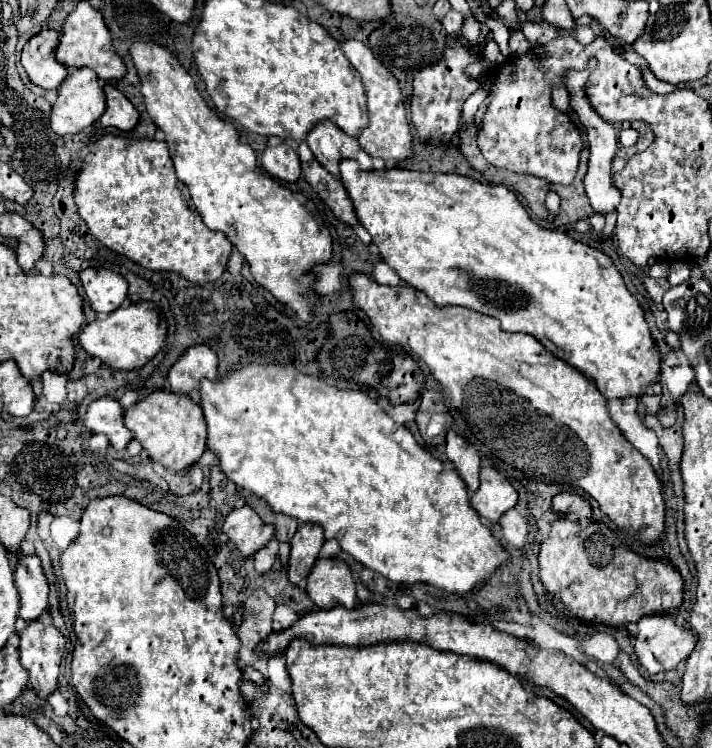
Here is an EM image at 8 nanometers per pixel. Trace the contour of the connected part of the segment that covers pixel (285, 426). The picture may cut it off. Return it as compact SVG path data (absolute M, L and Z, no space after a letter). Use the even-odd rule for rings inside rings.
M248 363L240 369L232 369L224 375L224 379L216 381L200 381L200 407L204 411L204 419L208 425L208 439L206 447L216 453L220 459L222 473L232 479L240 489L252 491L260 499L264 499L276 513L290 515L298 519L300 523L316 523L324 529L326 539L336 539L342 551L352 555L356 561L360 561L364 567L384 575L386 579L394 583L416 583L424 581L434 587L440 587L444 591L452 593L466 593L474 589L478 583L482 583L500 563L508 559L508 553L496 543L496 539L490 533L490 527L484 525L478 517L478 513L470 507L466 485L460 479L456 471L444 471L444 465L440 459L432 457L422 445L414 441L414 435L404 427L398 425L372 397L360 391L344 391L334 385L328 385L316 375L300 373L294 365L262 365L262 363Z

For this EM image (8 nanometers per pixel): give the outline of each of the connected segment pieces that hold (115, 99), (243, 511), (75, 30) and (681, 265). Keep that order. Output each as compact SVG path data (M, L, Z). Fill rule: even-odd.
M104 85L106 93L106 113L108 113L108 127L120 127L122 131L130 131L138 121L138 111L134 105L112 85Z
M248 505L234 509L228 515L222 531L236 545L236 549L240 551L242 557L252 557L274 535L274 527L266 525Z
M80 1L76 5L76 9L66 17L62 33L60 33L60 43L54 51L54 55L56 55L56 61L66 65L68 69L72 69L72 67L92 67L94 73L104 81L122 79L124 73L126 73L122 59L116 55L114 47L112 47L112 37L110 37L106 25L104 25L102 15L94 7L90 7L88 1Z
M684 259L670 261L670 271L668 271L668 283L678 285L684 283L690 277L690 263Z

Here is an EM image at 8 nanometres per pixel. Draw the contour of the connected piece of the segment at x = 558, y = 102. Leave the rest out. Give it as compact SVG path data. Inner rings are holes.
M554 87L552 89L552 105L556 109L560 109L566 115L572 115L572 107L570 107L570 93L564 87Z

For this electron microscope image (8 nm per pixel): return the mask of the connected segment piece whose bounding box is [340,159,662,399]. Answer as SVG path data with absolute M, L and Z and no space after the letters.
M348 159L348 161L340 161L340 181L344 185L344 189L348 191L348 197L354 203L354 213L358 217L358 223L372 235L372 243L376 245L382 261L386 261L398 275L402 281L406 281L408 285L412 285L414 289L424 291L436 305L460 305L460 307L468 307L474 311L480 311L484 315L496 317L502 321L502 329L510 331L510 333L528 333L532 337L536 337L550 353L554 353L556 357L568 361L570 365L574 365L576 369L580 369L584 375L592 377L592 381L598 385L600 393L606 399L624 399L624 397L636 397L640 399L644 395L644 389L658 383L660 381L660 365L662 365L662 355L658 351L656 341L652 339L646 319L644 319L644 311L640 307L640 303L632 297L632 293L626 289L624 279L620 275L620 271L614 267L612 259L590 247L584 245L580 241L574 241L572 237L568 237L562 231L552 231L552 229L542 229L540 225L536 225L526 209L522 207L522 203L516 199L516 195L504 187L504 185L484 185L476 179L468 179L462 175L448 175L448 173L420 173L420 171L408 171L408 169L384 169L384 171L362 171L358 167L356 161Z

